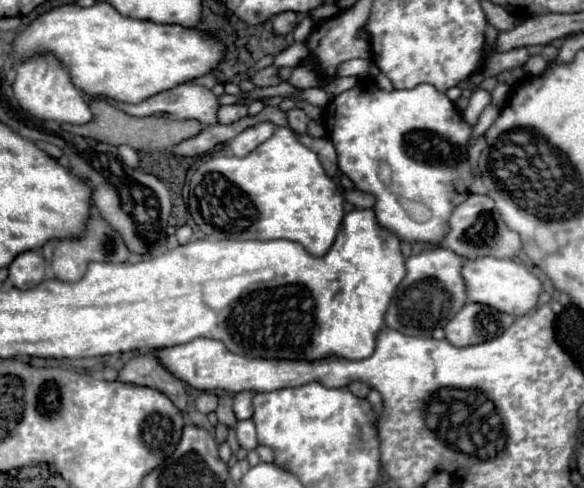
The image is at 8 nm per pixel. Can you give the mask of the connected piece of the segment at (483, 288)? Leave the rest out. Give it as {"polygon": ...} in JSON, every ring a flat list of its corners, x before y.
{"polygon":[[465,257,465,263,461,267,461,275,467,285,467,299,475,303,489,305,493,309,501,309,509,315,525,315,531,309,535,309,539,293,541,293,541,281,523,265,513,259,497,259,497,257]]}

